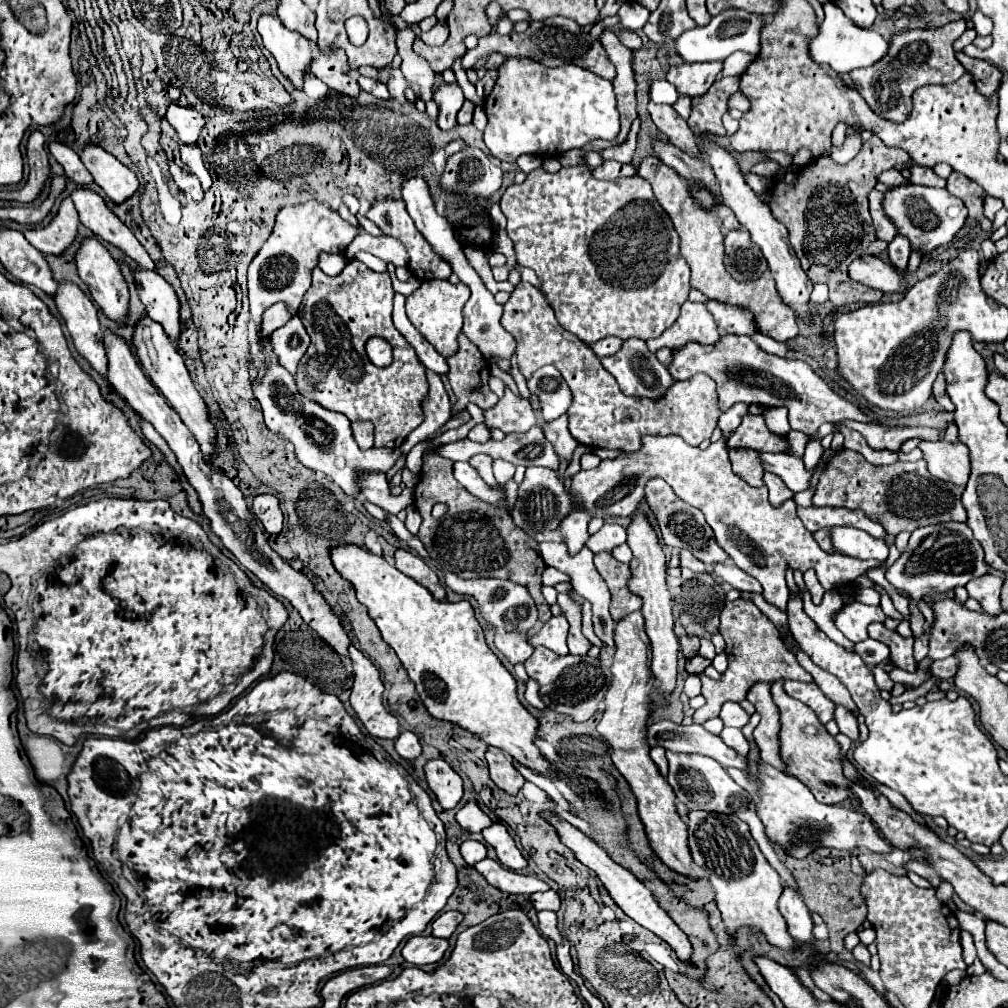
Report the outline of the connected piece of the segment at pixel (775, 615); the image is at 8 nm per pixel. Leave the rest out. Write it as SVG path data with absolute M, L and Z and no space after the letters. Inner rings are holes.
M739 591L742 598L751 599L753 603L766 615L779 630L783 626L787 626L788 618L785 612L777 607L767 603L761 594L749 593L747 591Z

